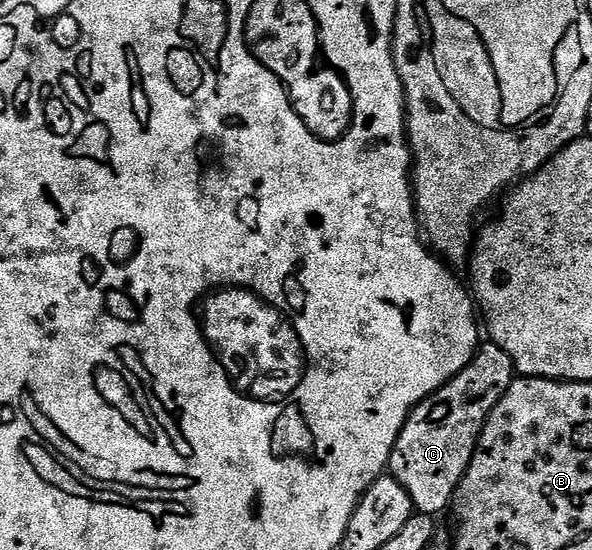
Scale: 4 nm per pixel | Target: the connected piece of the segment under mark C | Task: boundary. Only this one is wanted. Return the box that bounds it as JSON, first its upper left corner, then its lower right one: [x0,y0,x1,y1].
[389,344,517,516]

